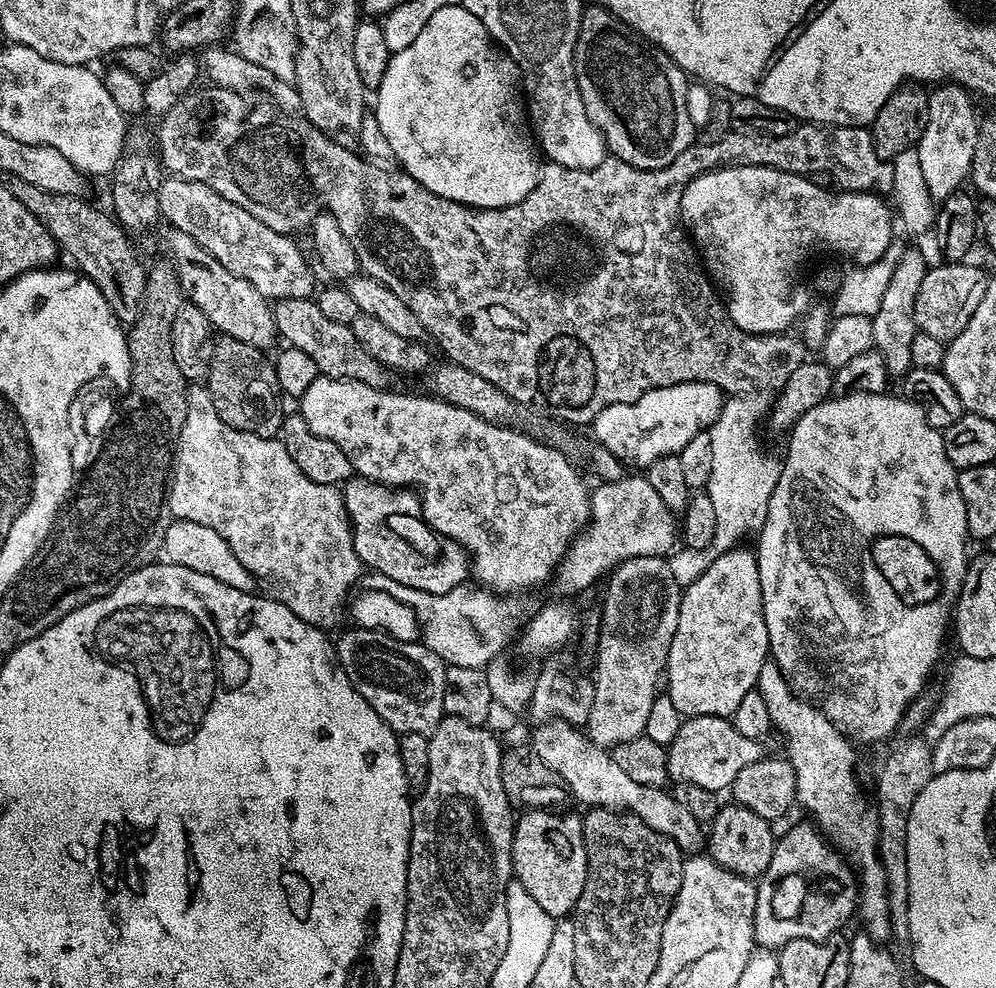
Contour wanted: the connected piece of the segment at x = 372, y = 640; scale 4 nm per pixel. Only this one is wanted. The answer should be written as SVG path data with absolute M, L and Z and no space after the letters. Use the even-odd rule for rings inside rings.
M351 626L335 641L336 657L346 678L374 706L393 732L431 736L446 713L444 710L445 663L423 642L399 640L384 632Z

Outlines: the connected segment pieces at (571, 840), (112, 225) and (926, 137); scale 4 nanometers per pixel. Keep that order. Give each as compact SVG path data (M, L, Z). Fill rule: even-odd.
M524 810L519 813L512 830L512 871L515 879L522 886L526 886L526 891L534 897L534 902L546 910L553 918L564 918L575 909L578 898L582 894L582 886L586 886L586 874L588 873L588 863L586 862L586 842L584 841L584 821L577 816L559 816L556 810Z
M13 179L9 188L18 202L34 214L47 232L56 240L57 247L64 251L76 262L75 267L98 290L102 290L102 298L110 306L110 310L121 322L121 325L129 326L136 319L141 319L142 305L146 300L148 290L148 273L146 264L136 257L132 249L130 236L106 211L88 204L83 197L74 195L62 195L48 190L42 190L38 186L28 182Z
M951 82L933 88L936 89L928 92L929 122L915 144L915 149L918 162L922 165L922 174L926 177L926 187L929 188L933 201L939 202L950 194L961 191L963 184L960 183L969 179L980 126L976 108L972 105L973 97L967 88Z

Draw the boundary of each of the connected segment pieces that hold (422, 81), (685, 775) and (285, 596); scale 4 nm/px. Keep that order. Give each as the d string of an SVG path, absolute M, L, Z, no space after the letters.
M462 5L442 6L430 14L430 18L418 30L418 38L414 38L410 46L406 46L406 50L398 50L388 59L386 74L379 88L375 89L374 96L376 96L376 124L380 127L379 135L387 151L389 153L392 151L396 155L397 162L400 163L397 165L426 190L447 200L466 204L469 208L479 210L520 204L522 198L526 198L526 194L530 194L530 190L534 190L534 186L539 182L542 159L540 160L540 152L536 149L536 140L532 137L533 125L530 123L530 113L526 107L526 96L522 91L520 68L512 61L512 57L492 39L486 26L482 26L482 22Z
M690 716L681 723L678 734L667 745L668 753L668 774L673 781L677 780L680 786L692 785L694 787L704 787L708 791L720 794L731 789L734 778L738 778L738 773L750 766L750 762L758 762L762 755L761 741L745 738L738 734L731 719L714 716Z
M189 383L188 385L186 422L180 431L180 440L176 444L176 459L172 466L172 479L168 489L167 511L175 519L198 522L202 526L210 526L210 530L218 530L218 534L222 534L222 538L226 538L226 546L230 546L230 550L234 550L234 558L238 558L238 562L242 562L242 566L246 566L253 581L260 583L261 580L268 587L265 588L267 595L271 596L273 600L280 601L294 614L298 614L298 618L302 618L308 624L315 624L317 628L332 630L332 627L340 620L340 607L343 606L344 599L347 598L348 591L352 588L352 583L356 579L356 583L361 579L362 563L352 541L352 523L348 520L343 491L337 485L319 484L306 478L306 474L302 474L302 470L298 470L298 462L294 462L294 458L290 458L283 440L271 436L250 434L238 430L234 426L226 426L226 422L222 422L222 418L218 418L212 395L203 383Z

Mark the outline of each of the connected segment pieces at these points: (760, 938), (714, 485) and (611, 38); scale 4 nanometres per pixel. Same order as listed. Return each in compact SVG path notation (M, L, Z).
M796 824L783 837L777 839L776 849L772 852L770 858L770 866L766 866L766 870L758 877L758 883L755 885L754 891L756 894L756 909L754 910L754 940L761 949L764 950L779 950L785 948L790 942L795 940L827 940L829 936L835 936L841 931L840 927L847 922L848 919L853 919L854 913L858 908L858 881L855 871L847 859L837 849L833 848L831 843L822 835L819 828L808 824Z
M750 392L742 396L729 395L717 420L707 430L710 438L710 451L714 459L710 465L710 482L706 493L714 502L715 527L713 540L704 549L681 547L667 557L668 573L671 583L687 586L698 579L708 566L723 552L730 551L741 543L743 536L759 533L766 522L770 498L774 486L778 486L781 461L760 449L756 441L756 423L769 415L774 403L768 392Z
M592 2L592 5L585 7L580 14L580 29L578 30L578 42L576 43L576 81L578 82L578 90L582 94L582 106L586 106L586 114L588 115L588 123L592 125L597 133L604 135L604 140L608 143L608 148L613 157L622 162L626 162L635 168L642 170L658 170L670 166L670 162L674 162L674 158L678 158L678 154L682 154L682 150L686 150L697 139L698 128L692 124L689 111L687 109L687 92L690 85L689 77L683 68L679 68L676 63L668 59L663 54L655 54L651 56L649 51L650 45L640 33L634 29L625 26L613 12L603 8L598 2Z

